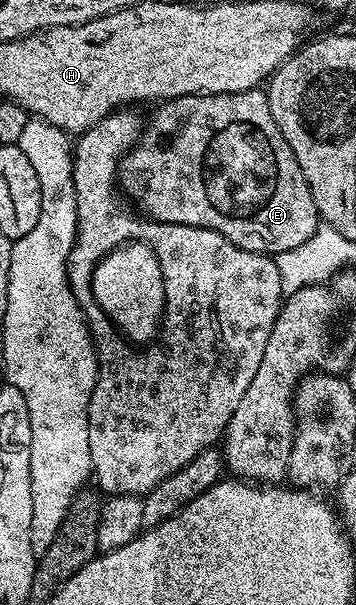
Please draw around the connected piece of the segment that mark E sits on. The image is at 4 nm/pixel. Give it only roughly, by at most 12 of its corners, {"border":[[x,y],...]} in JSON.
{"border":[[264,89],[162,101],[117,167],[144,217],[270,256],[319,219]]}

